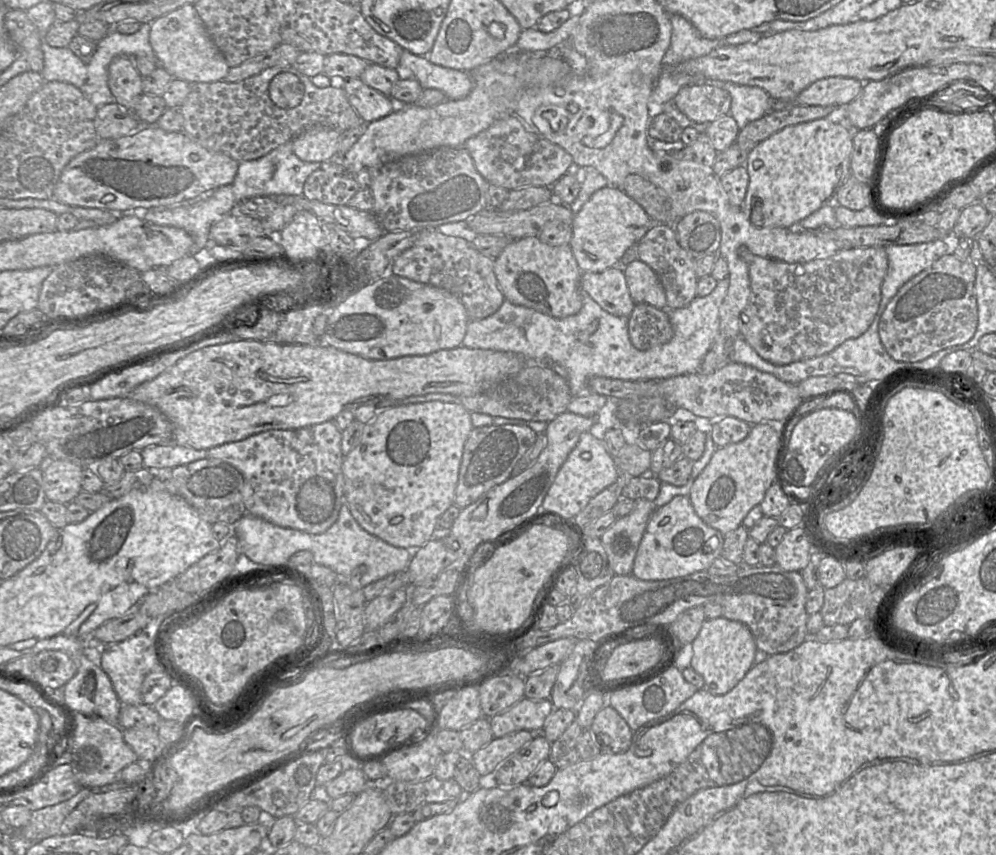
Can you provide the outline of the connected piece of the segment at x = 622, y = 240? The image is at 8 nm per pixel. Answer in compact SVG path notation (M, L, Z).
M607 185L592 194L573 216L569 246L582 272L602 272L620 263L625 251L642 239L653 221L622 189Z

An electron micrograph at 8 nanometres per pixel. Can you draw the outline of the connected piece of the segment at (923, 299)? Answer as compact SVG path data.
M945 254L908 280L887 304L879 322L880 340L887 353L899 362L919 362L940 350L967 343L978 325L975 277L976 264L962 261L953 254Z

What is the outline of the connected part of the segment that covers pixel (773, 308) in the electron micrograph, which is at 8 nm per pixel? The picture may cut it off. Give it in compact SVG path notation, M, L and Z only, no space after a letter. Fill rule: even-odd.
M858 247L840 250L832 256L814 259L809 262L786 263L781 260L764 258L747 252L741 258L748 264L751 293L748 303L740 315L740 335L765 360L778 365L821 356L834 350L848 339L864 334L878 311L881 301L881 285L887 273L888 258L885 247Z

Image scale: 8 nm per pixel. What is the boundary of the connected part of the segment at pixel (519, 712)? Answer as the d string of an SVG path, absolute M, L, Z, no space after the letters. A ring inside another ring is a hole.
M522 698L519 702L511 706L510 708L504 710L503 712L489 718L490 720L490 726L494 735L494 738L500 738L505 735L508 735L510 733L514 733L517 731L522 731L522 730L528 730L531 732L540 732L546 718L548 715L551 714L551 712L554 709L560 709L560 708L554 708L553 704L549 699L542 699L542 700L531 700L528 698Z

